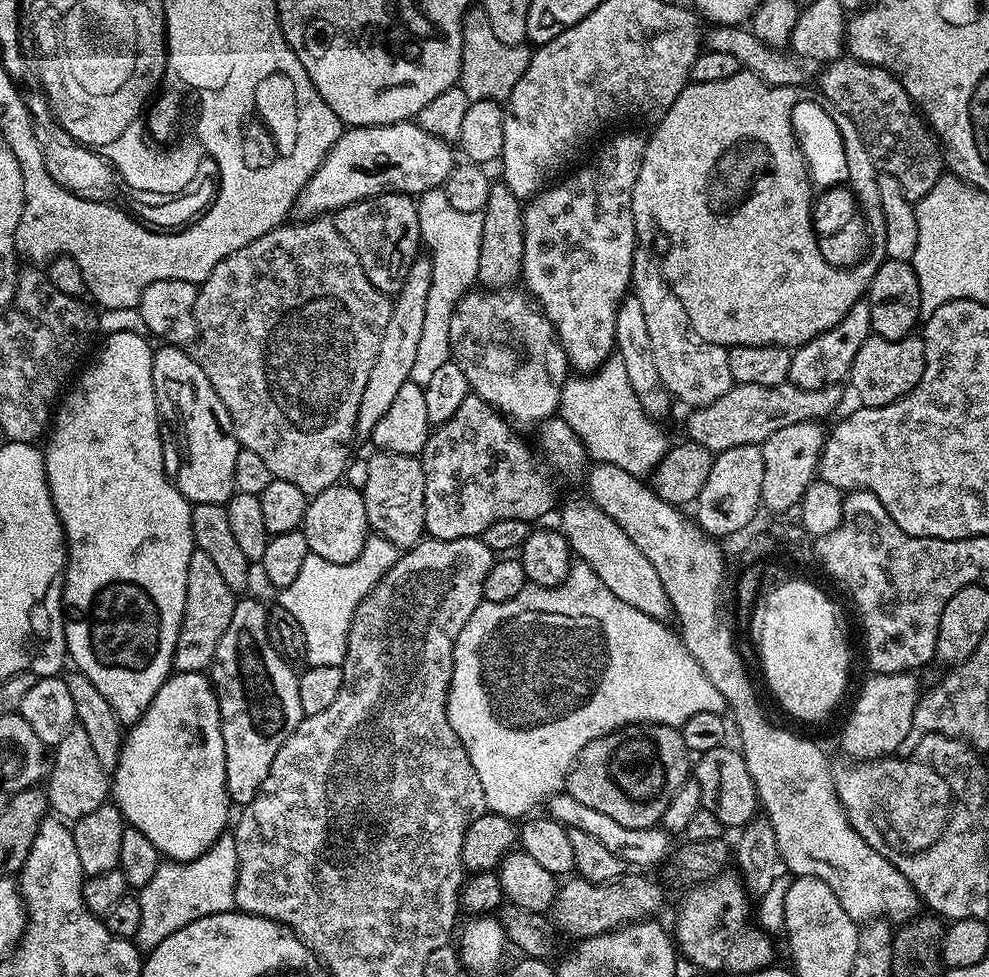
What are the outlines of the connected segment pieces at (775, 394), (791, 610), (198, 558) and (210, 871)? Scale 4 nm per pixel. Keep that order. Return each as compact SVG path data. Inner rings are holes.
M791 382L778 386L733 385L730 391L715 399L706 406L689 411L687 439L700 443L713 454L725 452L734 446L759 444L783 427L792 426L795 422L824 420L842 402L845 388L841 383L820 387L808 391L797 388Z
M790 578L784 585L765 591L752 611L750 633L760 651L760 664L768 679L768 688L776 700L796 720L820 720L836 708L848 688L848 640L836 613L836 604L816 584Z
M193 551L190 570L186 574L184 617L178 634L178 646L172 659L172 666L176 672L207 673L211 669L218 642L222 642L222 634L226 634L230 618L234 618L237 599L237 593L232 592L230 586L226 586L221 572L214 567L214 561L205 552Z
M225 834L217 838L214 846L206 850L198 858L183 862L161 862L158 874L146 882L146 886L139 889L138 899L142 906L142 923L138 926L138 934L134 943L141 950L151 950L158 946L174 930L182 930L190 922L198 918L206 918L215 912L230 912L236 908L236 879L238 878L238 850L236 849L235 835Z

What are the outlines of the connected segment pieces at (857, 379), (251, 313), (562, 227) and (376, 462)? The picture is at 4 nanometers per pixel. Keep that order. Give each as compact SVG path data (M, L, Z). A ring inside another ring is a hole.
M871 335L858 346L850 373L850 385L865 408L881 408L895 400L901 400L922 378L924 369L924 341L919 335L903 336L901 340L891 340Z
M328 216L288 222L268 231L266 235L218 262L218 266L214 266L211 274L199 285L195 298L197 360L231 416L231 424L236 431L236 440L240 447L254 450L254 454L262 457L273 478L282 482L294 482L298 490L302 490L311 498L337 483L347 473L350 462L350 450L347 446L355 437L358 402L362 398L363 387L370 378L374 361L378 358L379 343L390 320L391 309L392 300L385 293L379 292L370 282L370 278L366 278L354 250L346 246L346 242L338 234L335 221Z
M624 132L614 137L593 158L592 164L578 169L573 176L565 175L559 182L537 192L523 205L523 287L554 326L569 365L580 374L595 372L602 367L616 347L614 324L618 318L618 306L632 287L632 263L638 251L637 245L623 244L620 239L623 236L636 236L632 195L634 182L638 178L638 166L642 162L644 141L645 137L636 132Z
M379 450L371 454L373 456L367 457L366 486L362 489L368 527L375 535L386 538L397 550L412 548L425 535L426 478L419 459Z

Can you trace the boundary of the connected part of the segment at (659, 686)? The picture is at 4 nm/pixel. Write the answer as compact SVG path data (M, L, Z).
M583 562L573 563L568 577L556 588L538 588L526 586L518 594L518 598L510 598L510 602L490 602L484 600L470 614L466 626L462 626L462 634L458 634L456 645L452 651L454 666L452 667L452 681L448 691L448 717L450 726L454 726L454 734L462 742L466 754L470 754L470 763L478 773L478 782L482 782L482 794L486 794L486 809L497 812L500 816L517 818L527 817L536 807L543 805L547 797L561 791L568 779L568 772L576 756L594 738L609 736L611 732L619 732L628 724L665 724L671 728L683 728L684 723L694 714L721 714L726 705L722 694L714 687L714 682L702 674L702 666L694 662L690 650L680 640L679 635L662 620L655 620L642 610L634 610L634 606L626 606L622 598L614 598L610 590L606 590L602 578L590 570Z

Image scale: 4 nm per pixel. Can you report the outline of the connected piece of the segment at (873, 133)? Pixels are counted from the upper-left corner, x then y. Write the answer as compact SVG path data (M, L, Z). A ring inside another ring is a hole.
M851 58L831 60L821 72L824 72L820 76L823 99L854 122L876 171L898 178L898 186L902 186L902 194L908 200L915 202L930 194L945 171L946 156L935 132L899 80L884 68Z

